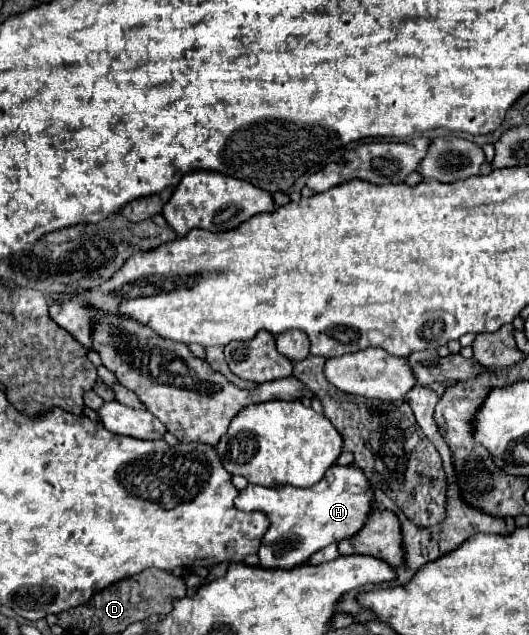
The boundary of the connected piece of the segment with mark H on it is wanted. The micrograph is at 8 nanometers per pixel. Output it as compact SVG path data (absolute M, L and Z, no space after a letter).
M333 465L321 481L313 487L279 487L269 489L261 485L247 485L239 491L235 507L239 511L261 511L269 519L269 529L261 539L259 565L267 569L293 569L329 543L351 537L361 529L365 517L371 513L371 489L369 481L355 467Z

